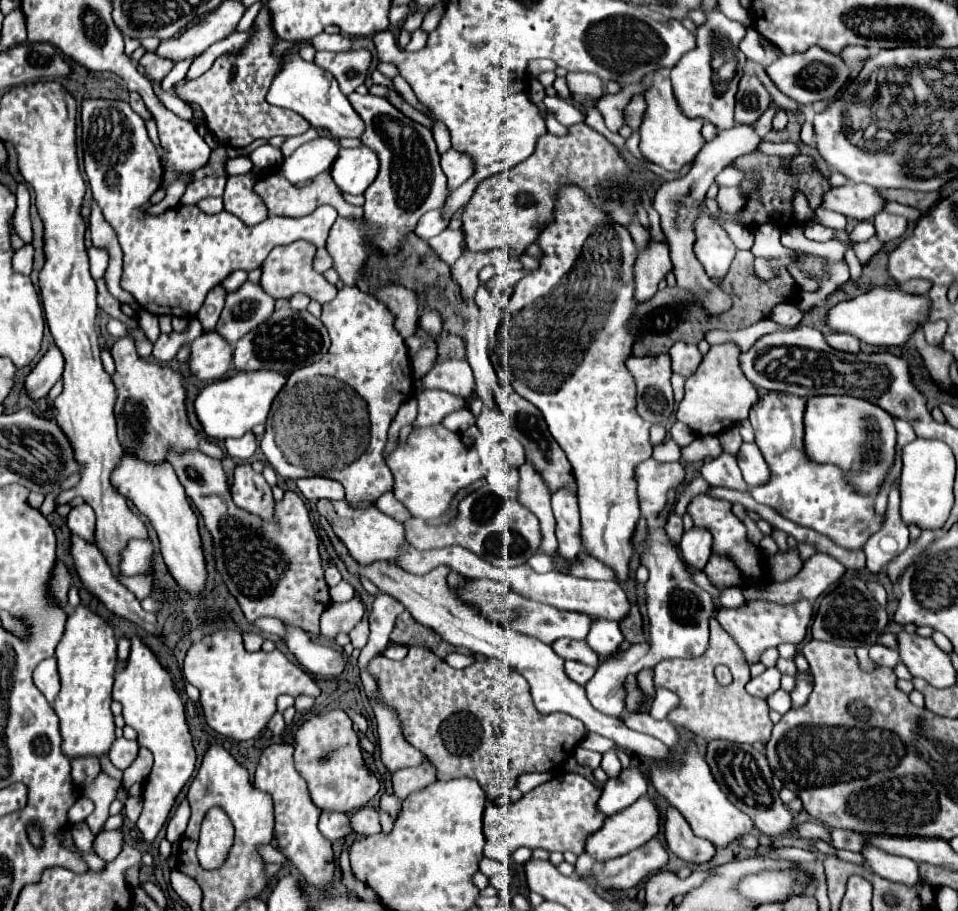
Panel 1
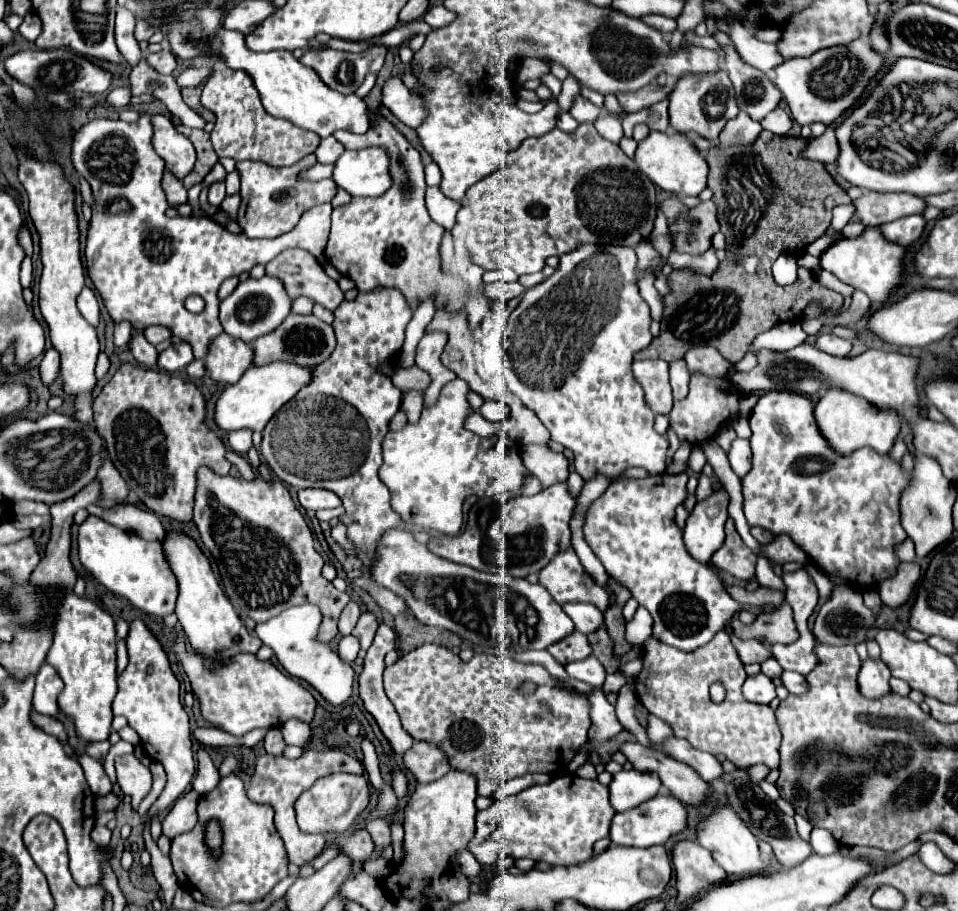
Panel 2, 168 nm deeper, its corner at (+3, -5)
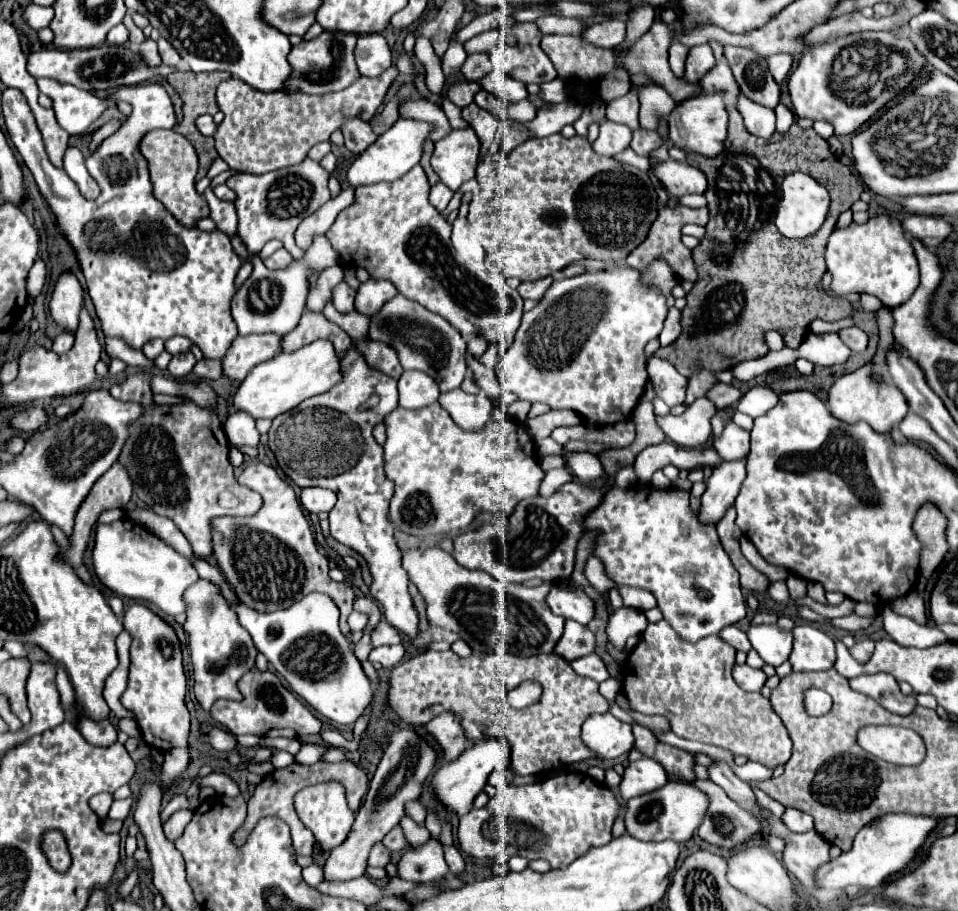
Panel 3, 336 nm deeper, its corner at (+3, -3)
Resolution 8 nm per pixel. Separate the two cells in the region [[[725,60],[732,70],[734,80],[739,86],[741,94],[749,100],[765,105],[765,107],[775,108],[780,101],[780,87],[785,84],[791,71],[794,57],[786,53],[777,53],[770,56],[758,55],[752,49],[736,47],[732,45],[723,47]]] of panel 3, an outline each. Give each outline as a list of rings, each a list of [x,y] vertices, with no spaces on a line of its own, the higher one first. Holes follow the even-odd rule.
[[[732,45],[724,46],[723,54],[741,94],[765,107],[777,107],[781,84],[776,83],[770,74],[767,56],[758,55],[752,49]]]
[[[777,53],[767,56],[770,74],[778,84],[785,84],[791,71],[794,57],[786,53]]]

